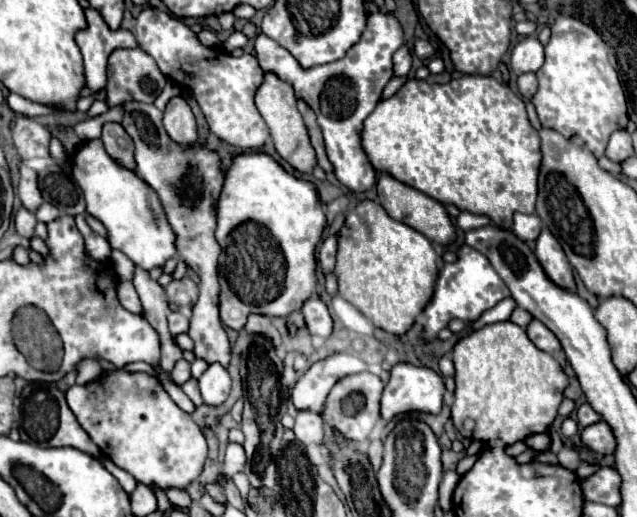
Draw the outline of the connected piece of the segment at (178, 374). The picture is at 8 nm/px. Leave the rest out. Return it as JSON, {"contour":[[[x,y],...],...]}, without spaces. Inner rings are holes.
{"contour":[[[179,360],[171,372],[171,380],[177,384],[177,386],[183,386],[187,380],[191,378],[191,370],[189,370],[189,362],[187,360]]]}

